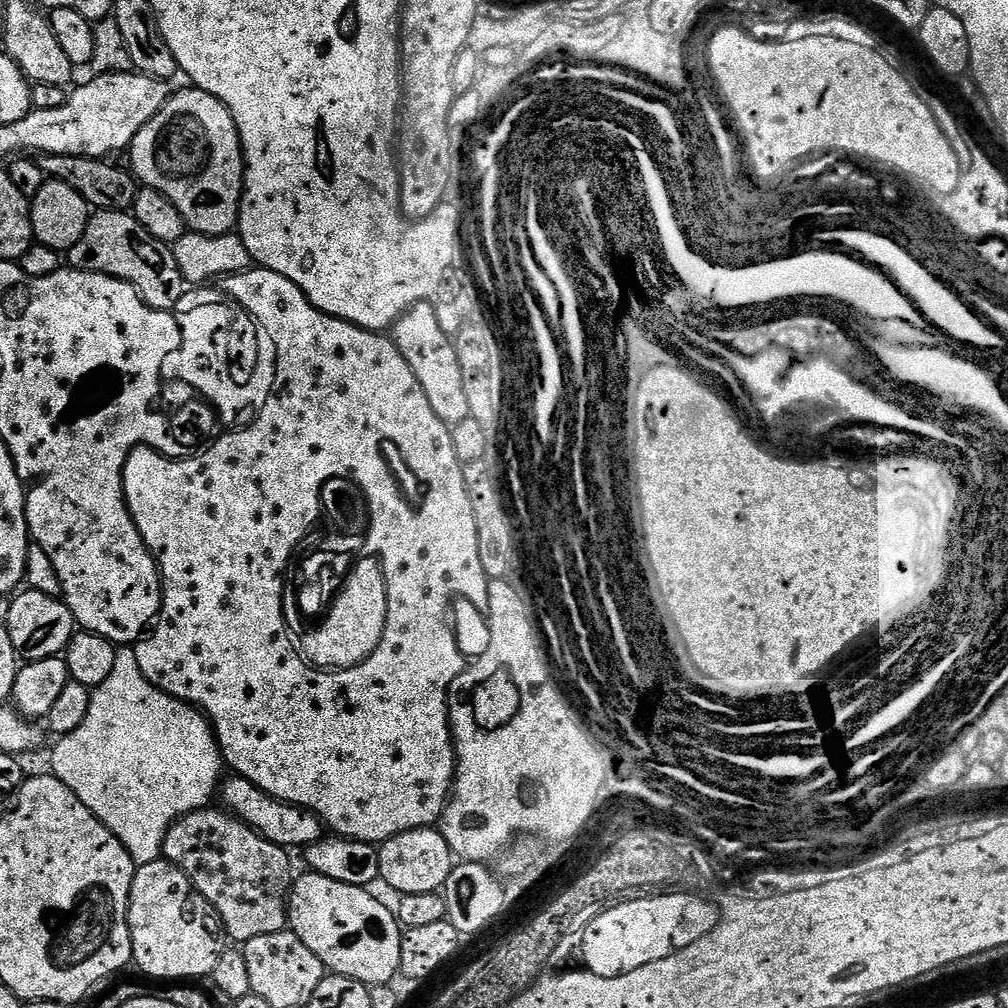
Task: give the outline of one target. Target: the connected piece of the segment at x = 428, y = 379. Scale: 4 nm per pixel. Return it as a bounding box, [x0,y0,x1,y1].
[390,305,470,426]

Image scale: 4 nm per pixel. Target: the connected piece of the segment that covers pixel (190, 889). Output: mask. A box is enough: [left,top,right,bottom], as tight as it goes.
[128,858,226,982]

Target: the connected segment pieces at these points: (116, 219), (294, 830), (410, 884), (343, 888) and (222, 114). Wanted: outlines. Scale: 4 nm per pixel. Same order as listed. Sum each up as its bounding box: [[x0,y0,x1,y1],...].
[[66,211,186,312],[218,774,326,850],[379,827,454,896],[288,870,402,986],[130,86,244,236]]

